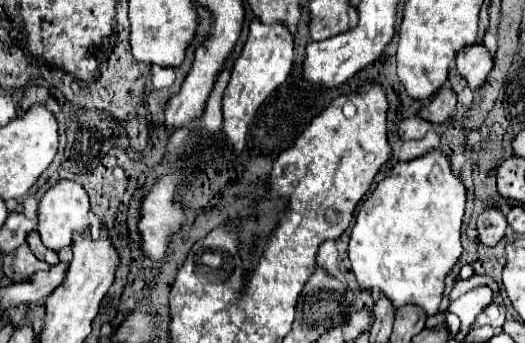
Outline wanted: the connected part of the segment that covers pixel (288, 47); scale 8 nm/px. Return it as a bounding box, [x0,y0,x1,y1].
[222,20,294,156]

